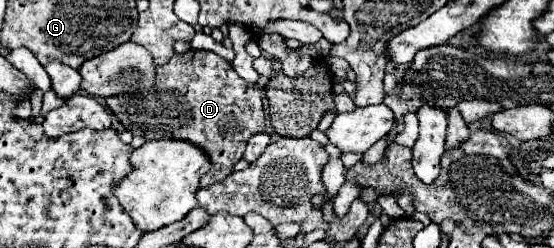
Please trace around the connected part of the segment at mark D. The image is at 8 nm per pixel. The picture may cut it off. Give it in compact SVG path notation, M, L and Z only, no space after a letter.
M189 50L185 54L173 54L167 64L157 66L155 90L143 92L143 94L111 96L105 102L119 116L123 126L131 130L135 136L145 136L147 140L181 138L201 146L209 154L213 164L211 172L201 178L201 188L207 188L211 184L217 184L219 180L225 180L225 176L233 172L235 162L243 158L247 140L253 134L265 130L261 88L257 84L249 84L247 80L243 80L225 58L221 58L211 50Z

